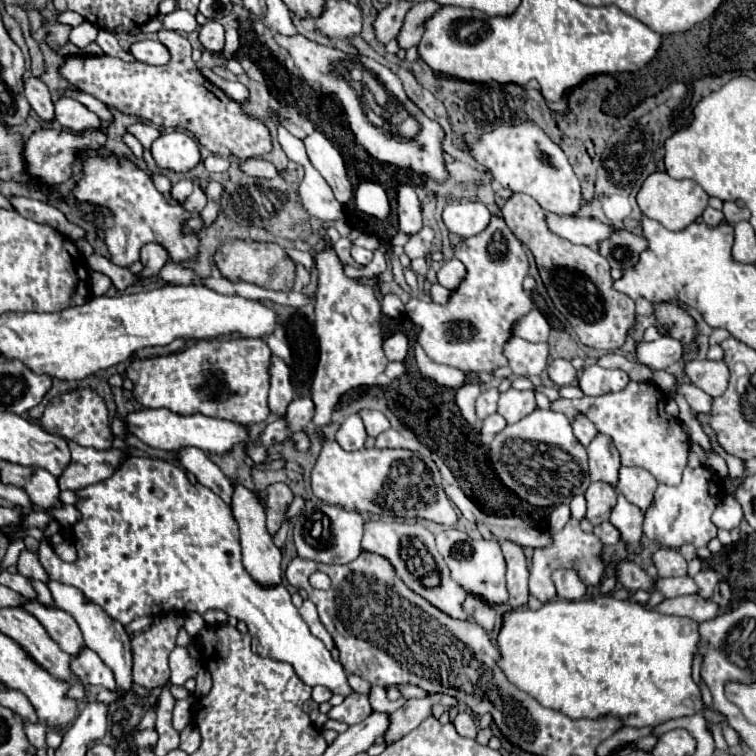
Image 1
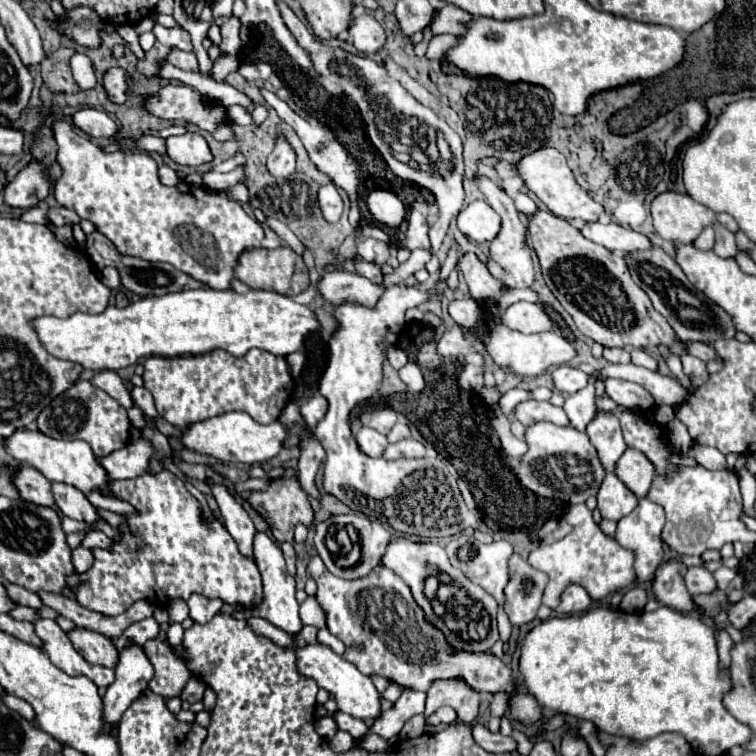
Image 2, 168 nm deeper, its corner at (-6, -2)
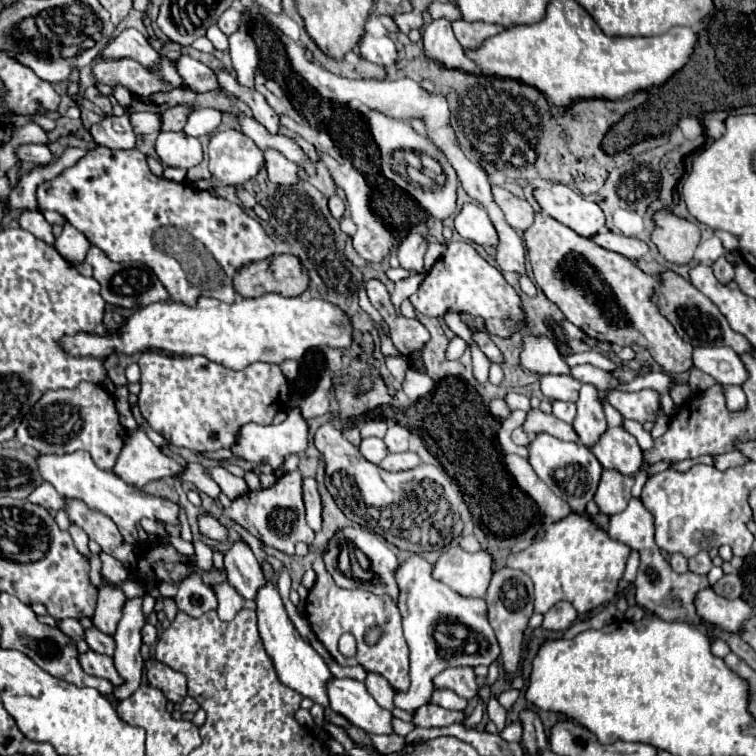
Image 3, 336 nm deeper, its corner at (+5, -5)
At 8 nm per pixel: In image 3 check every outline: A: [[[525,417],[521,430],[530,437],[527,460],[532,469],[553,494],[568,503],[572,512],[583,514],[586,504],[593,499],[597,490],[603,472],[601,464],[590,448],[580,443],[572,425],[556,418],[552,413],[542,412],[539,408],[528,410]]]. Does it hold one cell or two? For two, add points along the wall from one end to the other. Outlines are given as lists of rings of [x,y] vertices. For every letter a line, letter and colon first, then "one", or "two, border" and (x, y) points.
A: two, border (530, 438), (536, 433), (545, 432), (560, 439), (579, 443)

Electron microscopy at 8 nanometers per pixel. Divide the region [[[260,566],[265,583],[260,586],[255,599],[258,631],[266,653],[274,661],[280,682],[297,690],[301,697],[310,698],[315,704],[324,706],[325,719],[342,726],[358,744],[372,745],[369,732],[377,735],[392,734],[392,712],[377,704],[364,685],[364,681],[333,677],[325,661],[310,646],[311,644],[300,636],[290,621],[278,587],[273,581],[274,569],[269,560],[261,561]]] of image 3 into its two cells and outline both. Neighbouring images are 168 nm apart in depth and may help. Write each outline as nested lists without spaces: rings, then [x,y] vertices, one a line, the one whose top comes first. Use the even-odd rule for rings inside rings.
[[[269,560],[261,561],[261,574],[264,575],[265,583],[260,586],[256,594],[256,614],[258,631],[262,638],[266,653],[274,661],[274,666],[280,678],[280,682],[286,686],[297,690],[301,697],[310,698],[315,704],[320,704],[325,708],[325,719],[333,722],[338,726],[342,726],[352,736],[352,740],[356,740],[358,744],[372,745],[371,739],[365,730],[352,726],[346,718],[336,714],[329,706],[328,695],[325,690],[325,683],[328,679],[333,678],[325,661],[317,654],[311,644],[300,636],[294,624],[290,621],[288,611],[286,610],[282,597],[279,594],[278,587],[273,581],[274,569],[270,565]]]
[[[333,677],[325,683],[325,690],[330,708],[346,718],[352,726],[377,735],[393,733],[392,712],[377,704],[364,681]]]

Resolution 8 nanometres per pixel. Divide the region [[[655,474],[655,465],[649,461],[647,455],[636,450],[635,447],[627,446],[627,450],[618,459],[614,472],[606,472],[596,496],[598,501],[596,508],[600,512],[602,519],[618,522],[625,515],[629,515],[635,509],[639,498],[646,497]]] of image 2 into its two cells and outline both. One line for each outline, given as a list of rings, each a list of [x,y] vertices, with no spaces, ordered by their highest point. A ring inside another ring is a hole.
[[[628,447],[618,459],[614,473],[627,485],[637,498],[645,498],[655,477],[655,465],[649,461],[647,455]]]
[[[606,472],[596,499],[596,508],[602,519],[616,522],[629,515],[639,501],[635,493],[614,472]]]

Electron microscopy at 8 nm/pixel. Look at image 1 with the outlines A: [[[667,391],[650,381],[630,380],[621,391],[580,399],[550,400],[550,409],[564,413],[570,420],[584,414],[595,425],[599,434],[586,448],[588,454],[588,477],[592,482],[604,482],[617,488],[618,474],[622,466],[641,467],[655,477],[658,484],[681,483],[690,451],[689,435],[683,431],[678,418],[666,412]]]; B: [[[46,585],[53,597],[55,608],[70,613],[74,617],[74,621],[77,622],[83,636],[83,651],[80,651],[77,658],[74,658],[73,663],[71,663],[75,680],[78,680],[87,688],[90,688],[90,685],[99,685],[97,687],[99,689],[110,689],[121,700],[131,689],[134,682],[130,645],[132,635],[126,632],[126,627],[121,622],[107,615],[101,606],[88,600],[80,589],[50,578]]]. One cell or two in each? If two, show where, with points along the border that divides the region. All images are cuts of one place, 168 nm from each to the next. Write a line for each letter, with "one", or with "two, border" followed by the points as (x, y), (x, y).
A: two, border (599, 433), (606, 434), (612, 440), (622, 465)
B: two, border (84, 646), (88, 646), (112, 672), (115, 690)

